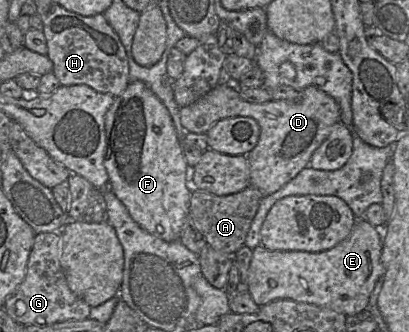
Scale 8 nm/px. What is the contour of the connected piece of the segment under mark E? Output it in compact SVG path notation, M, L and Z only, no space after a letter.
M364 218L356 221L347 239L329 250L271 251L259 245L253 249L247 290L259 306L278 299L291 299L352 316L365 310L378 278L384 274L382 245L383 230Z

